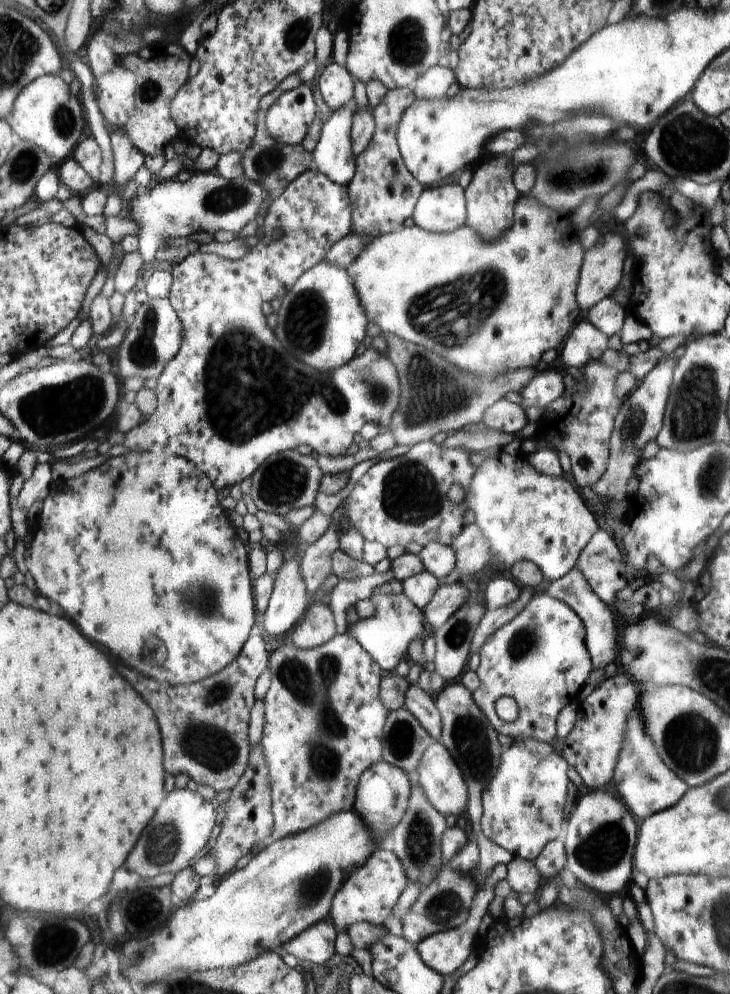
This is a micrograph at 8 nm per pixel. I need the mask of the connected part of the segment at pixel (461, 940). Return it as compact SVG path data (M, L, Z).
M507 862L497 864L497 866L491 870L491 874L487 876L487 880L481 884L479 894L475 896L475 904L473 904L473 910L471 910L471 916L469 916L467 924L463 924L461 928L455 928L455 930L439 932L439 934L435 934L435 936L429 936L429 938L423 940L421 944L417 944L417 946L419 946L419 952L421 952L421 956L423 956L423 960L427 962L427 966L431 966L433 970L437 970L441 976L449 978L455 970L459 970L459 968L469 960L471 952L475 952L475 950L473 950L475 938L481 936L481 934L485 934L485 930L487 930L487 914L489 914L491 904L493 904L493 900L495 900L495 888L497 888L499 882L503 882L503 880L507 880L507 878L509 878L509 866L507 866Z

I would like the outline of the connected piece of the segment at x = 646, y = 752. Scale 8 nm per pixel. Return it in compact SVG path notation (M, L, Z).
M635 702L633 710L627 716L623 748L619 752L609 788L613 788L617 792L617 796L623 796L623 800L627 802L627 808L641 822L647 820L649 816L657 814L657 812L665 812L669 806L675 806L689 790L687 782L683 782L675 772L671 772L667 768L667 764L663 764L661 756L657 754L655 742L653 742L651 734L645 728L645 718L643 718L641 706L637 702Z

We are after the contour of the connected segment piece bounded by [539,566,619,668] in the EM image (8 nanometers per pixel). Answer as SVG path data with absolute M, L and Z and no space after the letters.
M573 566L573 568L571 568L571 572L567 572L567 576L565 576L563 580L557 580L557 582L549 582L549 584L545 584L545 586L543 586L543 590L539 590L539 592L545 592L545 594L549 594L549 596L557 598L557 600L563 600L563 602L565 602L565 604L569 604L569 608L571 608L571 610L573 610L573 612L583 620L583 624L585 624L585 632L587 632L587 648L589 648L589 654L591 654L591 660L593 660L595 668L605 668L607 664L617 664L617 662L619 662L617 642L615 642L613 616L611 616L611 612L607 610L607 604L605 604L603 600L599 600L599 598L597 598L597 594L591 590L591 586L587 584L585 574L581 572L581 568L579 568L579 566Z

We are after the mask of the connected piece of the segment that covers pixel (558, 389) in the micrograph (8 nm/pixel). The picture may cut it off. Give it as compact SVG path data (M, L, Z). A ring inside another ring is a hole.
M543 372L535 376L535 380L521 392L523 396L523 408L541 408L545 410L551 402L561 398L565 394L565 382L559 372Z

